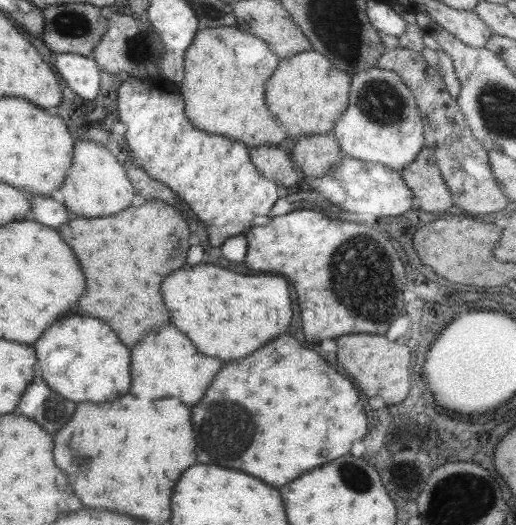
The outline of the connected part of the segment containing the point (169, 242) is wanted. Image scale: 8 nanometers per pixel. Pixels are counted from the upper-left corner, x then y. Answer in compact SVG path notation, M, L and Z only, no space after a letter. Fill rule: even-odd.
M150 201L138 207L132 205L128 209L122 209L110 217L98 217L98 219L76 219L72 216L68 223L63 223L58 227L60 237L64 243L74 251L80 271L84 273L86 279L86 291L78 299L78 309L84 315L102 319L108 323L108 327L118 335L122 345L128 349L146 335L146 331L154 331L154 327L164 327L170 323L168 311L162 303L160 297L160 281L170 273L180 267L184 267L186 261L186 249L188 249L188 227L182 221L182 217L166 203L162 201Z

